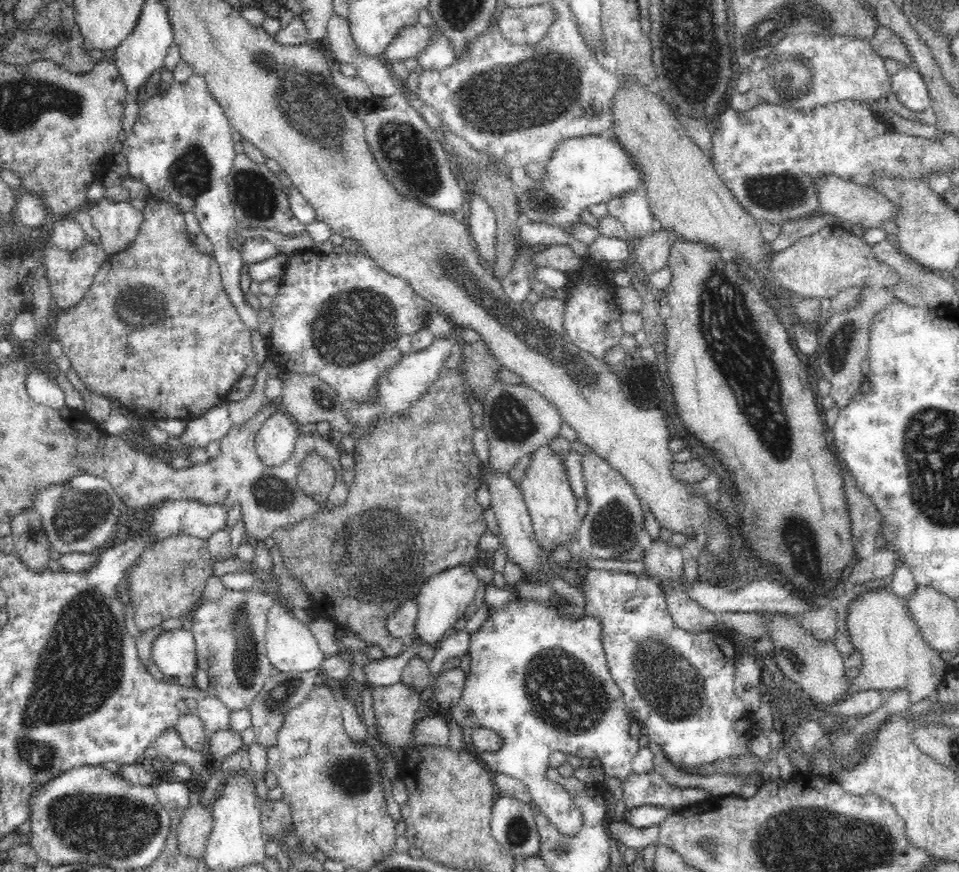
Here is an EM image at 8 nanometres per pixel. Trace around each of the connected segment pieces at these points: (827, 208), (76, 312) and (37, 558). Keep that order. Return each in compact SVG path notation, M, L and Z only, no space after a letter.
M822 173L813 180L813 188L816 188L816 194L820 199L820 213L824 215L833 214L849 220L851 224L858 224L864 229L881 229L883 222L888 222L892 213L895 212L895 206L889 204L889 200L874 192L868 186L860 186L855 182L845 181L838 178L835 174Z
M152 196L146 198L146 204L142 211L144 222L142 222L140 232L135 236L135 239L124 250L109 255L98 269L92 286L74 306L57 311L50 337L60 343L62 352L68 356L70 361L69 366L78 374L80 382L90 392L107 398L114 395L126 407L130 407L131 410L140 415L148 415L154 420L180 419L188 422L191 419L199 418L215 405L227 401L232 386L242 378L244 370L255 360L255 350L251 343L252 331L247 327L247 323L240 318L238 308L231 301L230 293L225 290L219 263L214 255L200 252L196 243L190 241L184 213L180 212L176 205L155 199Z
M28 508L16 514L10 523L14 554L33 572L48 569L51 546L42 528L40 515L33 508Z

